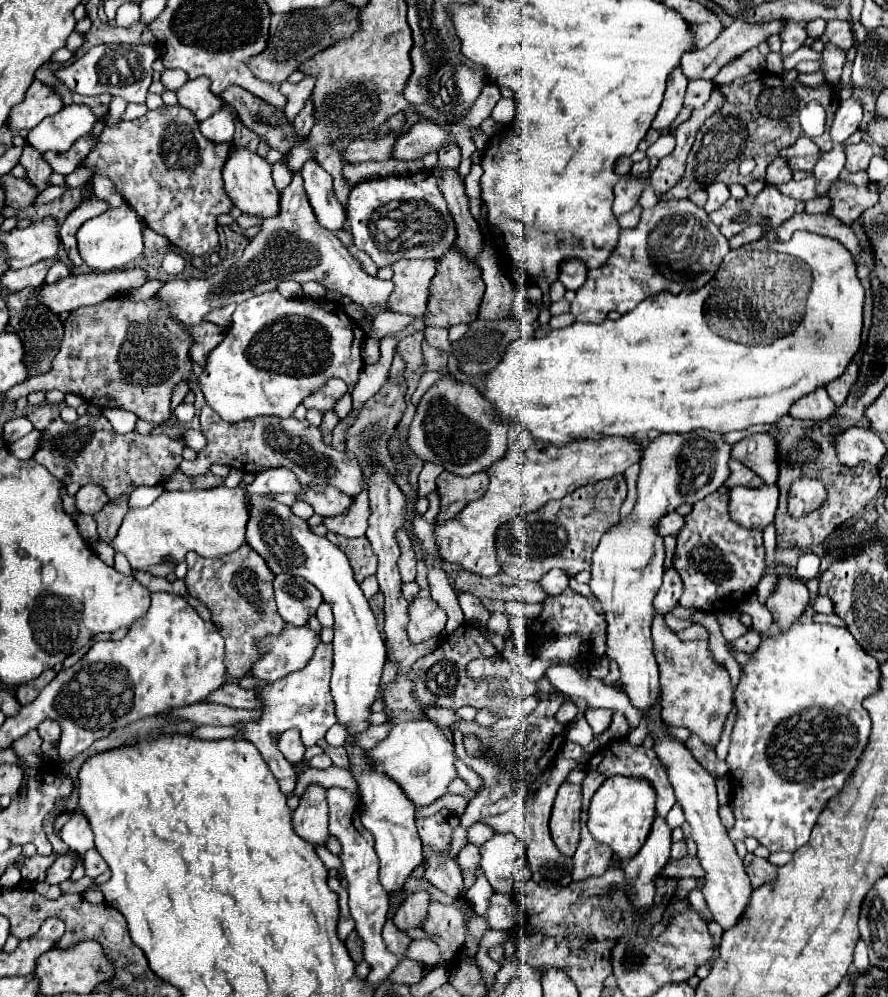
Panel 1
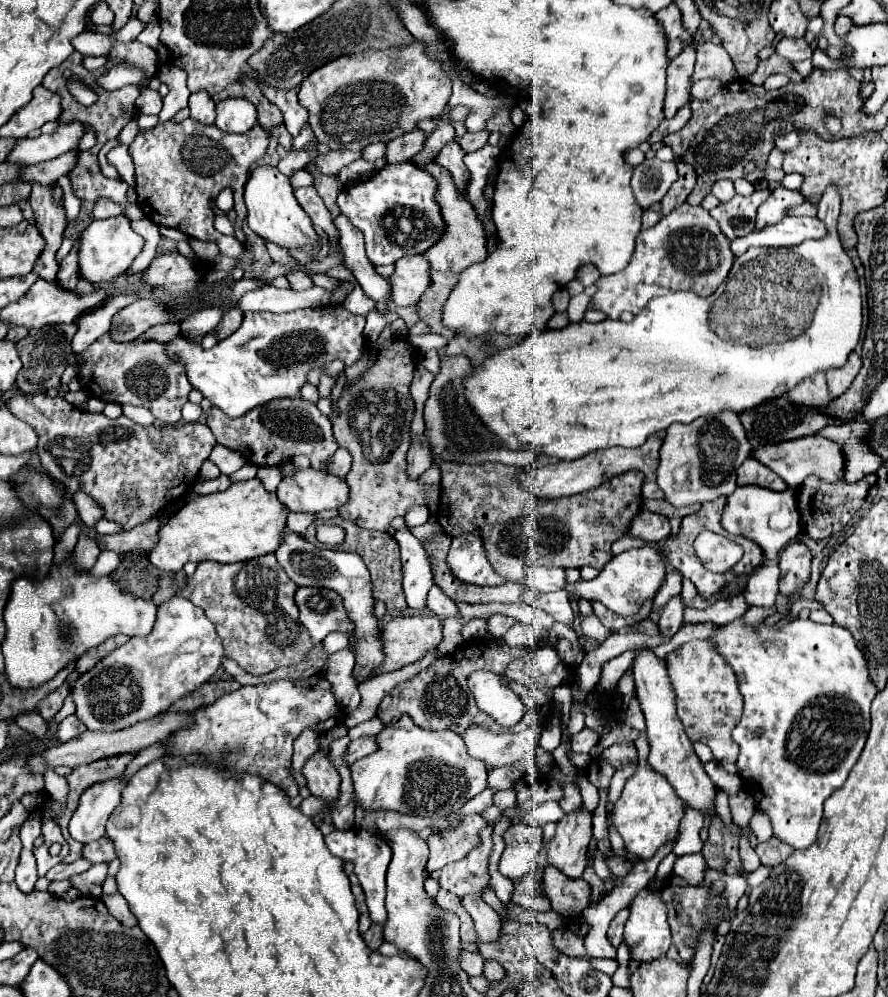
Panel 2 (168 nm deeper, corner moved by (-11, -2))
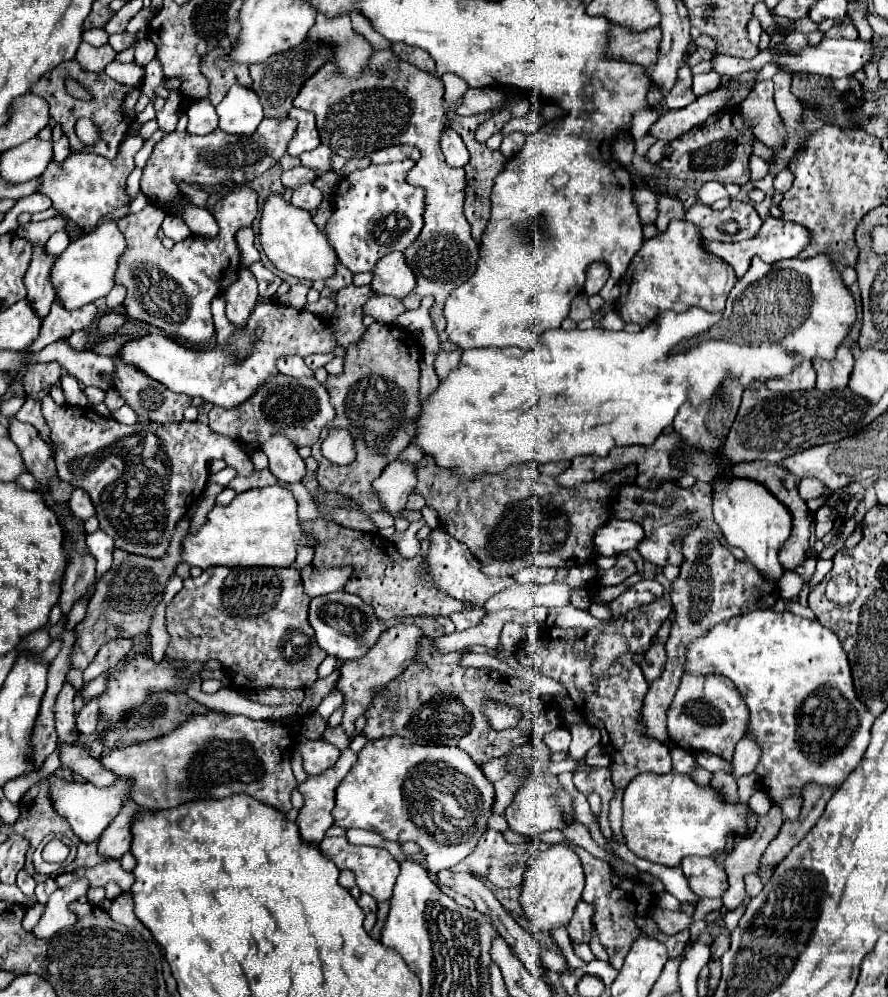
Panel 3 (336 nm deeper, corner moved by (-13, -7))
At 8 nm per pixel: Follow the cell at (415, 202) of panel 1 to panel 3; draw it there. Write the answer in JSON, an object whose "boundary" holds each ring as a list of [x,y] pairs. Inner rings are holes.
{"boundary":[[[399,160],[381,166],[369,164],[367,168],[355,170],[339,180],[325,236],[341,264],[351,272],[371,272],[379,258],[395,250],[403,252],[419,236],[423,228],[425,192],[407,182],[407,172],[413,166],[413,160]]]}

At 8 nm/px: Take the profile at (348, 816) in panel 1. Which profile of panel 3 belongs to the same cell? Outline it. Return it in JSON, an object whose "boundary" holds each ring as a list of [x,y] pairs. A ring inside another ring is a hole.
{"boundary":[[[325,838],[319,844],[319,850],[325,858],[335,862],[335,866],[347,866],[357,880],[359,890],[371,894],[377,902],[389,900],[393,896],[393,886],[399,872],[399,862],[389,854],[387,848],[373,848],[373,846],[353,846],[347,838]]]}

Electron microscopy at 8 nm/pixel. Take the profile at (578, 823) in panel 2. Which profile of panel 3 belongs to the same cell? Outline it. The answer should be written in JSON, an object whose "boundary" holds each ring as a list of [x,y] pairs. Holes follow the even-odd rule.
{"boundary":[[[553,844],[549,850],[541,852],[531,866],[527,866],[521,884],[519,904],[523,908],[529,924],[541,932],[551,936],[553,928],[565,928],[573,916],[573,908],[581,900],[581,892],[585,886],[585,876],[577,854],[569,848],[569,844]]]}

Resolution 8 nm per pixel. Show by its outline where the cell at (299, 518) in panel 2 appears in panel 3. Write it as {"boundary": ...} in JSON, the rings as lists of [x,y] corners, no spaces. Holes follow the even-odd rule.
{"boundary":[[[299,546],[299,554],[297,554],[295,568],[301,572],[307,564],[311,564],[311,560],[313,560],[313,550],[307,548],[307,546]]]}

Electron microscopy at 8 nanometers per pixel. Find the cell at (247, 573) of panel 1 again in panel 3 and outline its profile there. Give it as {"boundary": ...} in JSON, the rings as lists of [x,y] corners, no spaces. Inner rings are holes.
{"boundary":[[[213,566],[203,570],[203,574],[199,578],[187,578],[183,580],[183,590],[179,594],[175,594],[175,598],[169,602],[167,606],[167,632],[171,636],[169,646],[167,646],[167,656],[173,660],[181,660],[187,664],[205,664],[207,660],[217,660],[223,664],[223,668],[227,672],[233,674],[231,680],[231,688],[237,692],[251,692],[251,690],[265,690],[265,688],[277,688],[277,690],[307,690],[315,684],[317,676],[317,666],[325,660],[325,652],[319,648],[317,640],[315,640],[315,632],[307,620],[307,610],[309,610],[309,602],[311,598],[305,596],[303,592],[303,584],[299,578],[299,572],[295,568],[261,568],[261,566],[251,566],[251,568],[227,568],[227,566]]]}

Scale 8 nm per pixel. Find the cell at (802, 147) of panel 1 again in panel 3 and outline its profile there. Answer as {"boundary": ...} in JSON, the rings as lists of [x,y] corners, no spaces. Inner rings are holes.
{"boundary":[[[759,82],[753,92],[741,102],[741,116],[749,122],[757,140],[769,148],[783,148],[787,132],[781,124],[779,112],[773,102],[773,82]]]}

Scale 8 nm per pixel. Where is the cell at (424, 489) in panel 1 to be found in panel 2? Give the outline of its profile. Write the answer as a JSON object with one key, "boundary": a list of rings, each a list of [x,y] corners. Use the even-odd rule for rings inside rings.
{"boundary":[[[397,337],[389,345],[383,347],[383,353],[377,357],[375,365],[359,379],[355,387],[351,387],[347,393],[341,395],[341,399],[333,405],[333,433],[339,443],[339,447],[347,447],[349,453],[353,455],[353,465],[351,471],[347,473],[345,481],[351,489],[349,501],[339,509],[339,515],[343,519],[351,519],[357,523],[357,527],[365,529],[377,529],[377,531],[387,532],[390,523],[396,517],[404,517],[406,513],[416,505],[427,505],[433,507],[435,513],[439,511],[439,485],[423,485],[419,479],[413,479],[407,475],[407,453],[411,440],[411,419],[413,419],[413,399],[409,385],[413,381],[413,371],[417,365],[415,349],[411,347],[409,341]]]}

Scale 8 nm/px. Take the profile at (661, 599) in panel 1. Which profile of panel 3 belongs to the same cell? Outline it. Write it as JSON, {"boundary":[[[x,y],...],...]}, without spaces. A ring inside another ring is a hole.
{"boundary":[[[655,642],[653,648],[645,654],[645,658],[641,660],[641,672],[645,676],[645,680],[649,680],[649,684],[653,680],[657,680],[663,672],[665,666],[665,644],[663,642]]]}

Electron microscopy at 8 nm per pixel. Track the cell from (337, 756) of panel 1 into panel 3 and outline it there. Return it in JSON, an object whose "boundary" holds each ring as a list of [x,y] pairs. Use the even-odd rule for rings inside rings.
{"boundary":[[[385,736],[367,742],[359,752],[355,766],[349,770],[345,780],[341,780],[335,796],[333,818],[335,824],[345,830],[373,830],[385,840],[399,844],[413,840],[425,852],[429,874],[435,876],[443,868],[453,868],[465,856],[469,856],[473,848],[477,848],[477,840],[485,834],[487,820],[493,816],[493,802],[493,784],[485,778],[481,768],[459,748],[419,746],[401,736]]]}

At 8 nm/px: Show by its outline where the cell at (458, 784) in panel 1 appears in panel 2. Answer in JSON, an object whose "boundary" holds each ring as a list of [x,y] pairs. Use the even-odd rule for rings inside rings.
{"boundary":[[[514,789],[498,791],[493,797],[493,803],[500,810],[505,810],[509,807],[513,807],[516,804],[516,793]]]}

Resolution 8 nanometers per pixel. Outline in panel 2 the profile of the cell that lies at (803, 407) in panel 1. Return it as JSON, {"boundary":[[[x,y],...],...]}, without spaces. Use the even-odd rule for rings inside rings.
{"boundary":[[[817,373],[811,379],[799,383],[795,389],[791,389],[787,393],[787,399],[793,399],[795,403],[807,403],[809,407],[827,405],[831,399],[829,399],[829,391],[827,391],[825,373]]]}

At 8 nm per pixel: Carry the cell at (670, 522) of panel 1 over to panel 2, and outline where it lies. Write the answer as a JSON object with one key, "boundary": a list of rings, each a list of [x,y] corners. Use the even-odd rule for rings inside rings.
{"boundary":[[[641,511],[633,519],[629,531],[631,531],[631,535],[645,539],[647,543],[659,543],[671,535],[671,523],[663,515],[657,515],[651,511]]]}

